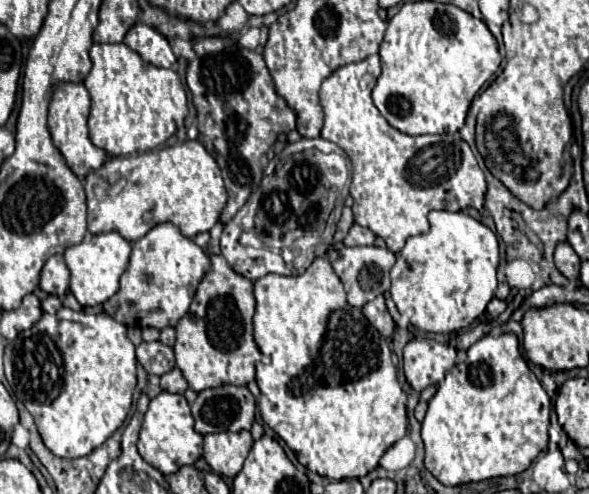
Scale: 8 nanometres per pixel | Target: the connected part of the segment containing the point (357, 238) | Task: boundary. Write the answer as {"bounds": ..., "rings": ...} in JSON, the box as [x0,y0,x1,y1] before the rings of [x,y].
{"bounds":[344,225,374,247],"rings":[[[352,225],[346,239],[344,239],[344,245],[346,247],[354,247],[354,245],[372,245],[374,243],[374,233],[366,227],[360,227],[360,225]]]}

